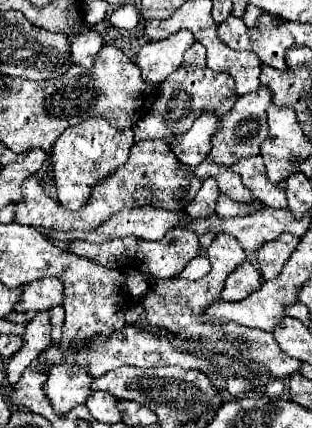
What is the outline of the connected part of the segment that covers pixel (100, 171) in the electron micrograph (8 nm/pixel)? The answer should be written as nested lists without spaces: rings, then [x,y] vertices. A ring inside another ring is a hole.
[[[102,117],[86,119],[80,125],[68,127],[54,143],[50,151],[50,161],[52,161],[52,171],[56,179],[56,193],[58,201],[62,207],[68,211],[78,211],[88,203],[88,197],[92,195],[92,187],[98,185],[102,179],[112,175],[118,167],[128,161],[130,147],[134,143],[132,129],[114,129],[104,121]]]

